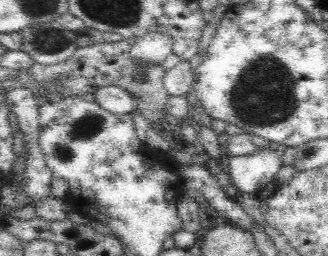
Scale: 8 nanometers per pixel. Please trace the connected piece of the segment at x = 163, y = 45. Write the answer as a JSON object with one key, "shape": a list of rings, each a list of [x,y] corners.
{"shape":[[[161,31],[145,32],[130,48],[130,58],[143,63],[163,64],[173,53],[173,36]]]}

